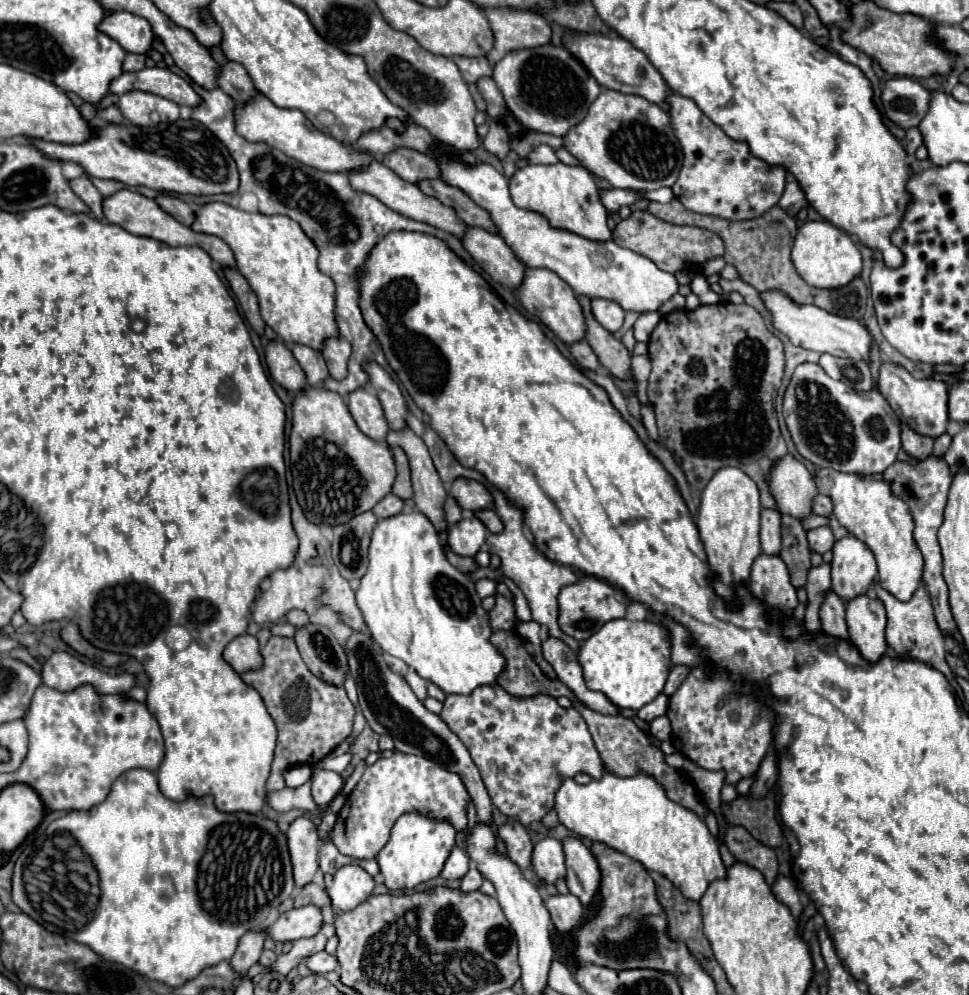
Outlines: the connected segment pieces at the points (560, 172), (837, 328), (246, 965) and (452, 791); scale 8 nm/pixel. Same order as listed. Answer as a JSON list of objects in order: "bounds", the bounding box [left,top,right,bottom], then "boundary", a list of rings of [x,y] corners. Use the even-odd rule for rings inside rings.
[{"bounds":[510,162,612,242],"boundary":[[[558,162],[550,166],[528,164],[518,168],[510,178],[510,196],[518,208],[542,214],[552,228],[568,230],[596,242],[612,240],[612,232],[608,228],[608,210],[600,202],[594,178],[582,166],[566,166]]]},{"bounds":[762,290,874,364],"boundary":[[[776,290],[764,292],[762,300],[774,316],[774,326],[782,334],[786,334],[792,344],[820,352],[820,354],[828,352],[832,356],[846,356],[854,362],[870,364],[870,348],[872,348],[874,338],[862,322],[854,318],[840,318],[836,314],[828,314],[826,310],[820,310],[816,306],[798,306],[786,294],[776,292]]]},{"bounds":[230,930,264,978],"boundary":[[[250,930],[240,938],[238,950],[230,958],[230,966],[238,974],[238,978],[244,978],[248,970],[258,962],[262,954],[262,944],[264,944],[264,934],[260,930]]]},{"bounds":[332,752,470,860],"boundary":[[[394,752],[392,756],[366,766],[358,786],[346,798],[346,804],[338,814],[332,830],[332,842],[344,856],[374,860],[388,844],[390,832],[400,816],[418,812],[434,820],[446,820],[456,832],[464,832],[468,828],[468,806],[470,794],[456,772],[438,766],[424,756]]]}]

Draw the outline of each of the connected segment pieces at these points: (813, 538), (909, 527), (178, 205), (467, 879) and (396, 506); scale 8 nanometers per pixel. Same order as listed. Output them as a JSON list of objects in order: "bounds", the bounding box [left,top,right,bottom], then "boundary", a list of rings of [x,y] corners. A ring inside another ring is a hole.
[{"bounds":[808,526,834,554],"boundary":[[[824,526],[824,528],[808,530],[808,546],[810,546],[812,552],[818,552],[818,554],[824,554],[824,552],[832,550],[832,546],[834,546],[834,536],[832,536],[830,528]]]},{"bounds":[816,470,924,602],"boundary":[[[818,470],[816,486],[836,502],[834,518],[858,540],[862,540],[878,562],[878,582],[894,598],[908,602],[922,584],[924,556],[914,540],[914,518],[910,506],[892,494],[890,484],[856,474],[836,474],[836,470]]]},{"bounds":[156,194,196,226],"boundary":[[[160,194],[160,196],[156,198],[156,202],[158,202],[168,214],[172,214],[178,222],[182,222],[184,226],[192,226],[192,224],[196,222],[196,212],[194,212],[186,202],[182,202],[182,200],[174,198],[174,196],[168,196],[168,194]]]},{"bounds":[460,866,482,892],"boundary":[[[470,866],[470,870],[468,870],[468,874],[460,880],[462,882],[462,886],[460,886],[460,890],[462,892],[472,892],[472,890],[478,890],[480,886],[482,886],[482,874],[478,872],[478,868],[476,866]]]},{"bounds":[374,494,404,520],"boundary":[[[388,494],[382,502],[378,502],[376,506],[374,506],[374,514],[380,518],[380,520],[384,520],[384,518],[392,518],[392,516],[396,516],[396,514],[400,514],[404,510],[404,502],[400,500],[400,498],[396,498],[394,494]]]}]

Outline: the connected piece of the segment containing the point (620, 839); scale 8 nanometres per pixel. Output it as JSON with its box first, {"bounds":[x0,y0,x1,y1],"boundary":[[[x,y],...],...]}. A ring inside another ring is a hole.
{"bounds":[556,772,726,902],"boundary":[[[604,772],[602,780],[592,780],[588,786],[578,786],[574,780],[564,778],[556,794],[556,812],[572,834],[590,842],[602,842],[640,862],[646,870],[660,872],[686,900],[700,902],[714,880],[726,878],[718,842],[706,824],[694,812],[668,800],[664,788],[652,776],[618,778]]]}

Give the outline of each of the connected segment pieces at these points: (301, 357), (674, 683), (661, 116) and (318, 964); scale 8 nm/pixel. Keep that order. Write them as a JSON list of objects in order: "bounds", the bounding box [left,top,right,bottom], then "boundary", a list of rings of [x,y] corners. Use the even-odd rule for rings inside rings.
[{"bounds":[292,344,330,388],"boundary":[[[294,344],[294,346],[292,346],[292,354],[294,354],[294,358],[298,360],[298,364],[302,366],[302,370],[306,372],[308,386],[318,388],[318,386],[322,386],[324,380],[330,376],[322,352],[312,350],[312,348],[308,348],[308,346]]]},{"bounds":[664,666,690,696],"boundary":[[[674,666],[670,670],[670,676],[668,676],[668,682],[664,686],[664,694],[666,696],[672,696],[676,692],[676,688],[686,680],[686,676],[690,674],[690,666]]]},{"bounds":[564,90,684,190],"boundary":[[[604,90],[596,98],[584,122],[568,130],[568,134],[564,136],[564,148],[570,150],[570,154],[574,154],[590,172],[594,172],[600,178],[606,178],[614,188],[630,190],[658,190],[662,186],[674,186],[684,160],[684,152],[674,134],[668,112],[664,112],[656,104],[650,104],[646,98],[632,94],[626,96],[616,90]]]},{"bounds":[306,952,336,974],"boundary":[[[316,952],[306,958],[306,966],[314,974],[326,974],[330,970],[336,970],[336,956],[330,956],[326,952]]]}]

